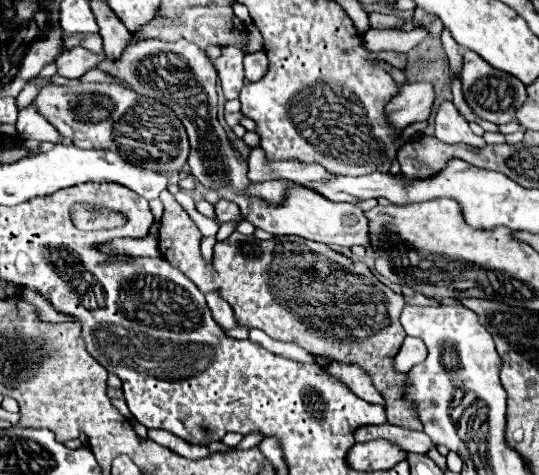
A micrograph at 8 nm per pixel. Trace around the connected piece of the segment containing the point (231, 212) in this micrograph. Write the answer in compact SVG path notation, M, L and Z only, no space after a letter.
M220 198L220 200L214 204L214 214L216 214L216 220L222 224L222 222L238 220L238 218L240 218L240 208L238 208L234 202L228 202L228 200Z

